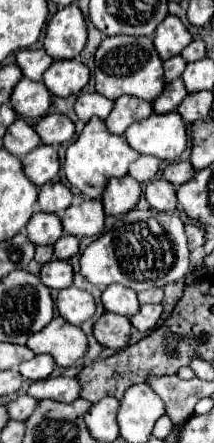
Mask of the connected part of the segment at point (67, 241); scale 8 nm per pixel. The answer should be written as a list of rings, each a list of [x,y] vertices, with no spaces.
[[[63,235],[55,245],[53,245],[53,249],[55,249],[55,257],[57,259],[71,259],[77,251],[79,251],[79,239],[77,237],[73,237],[73,235]]]

